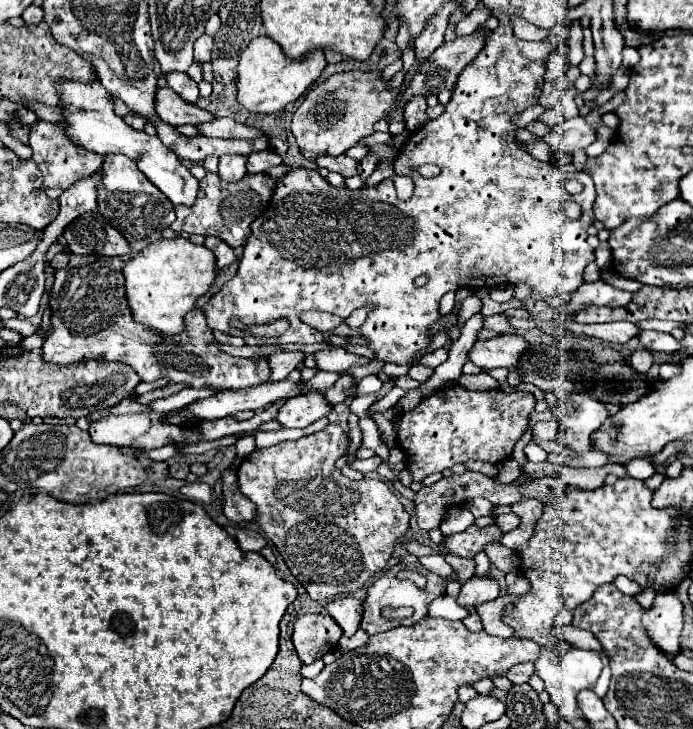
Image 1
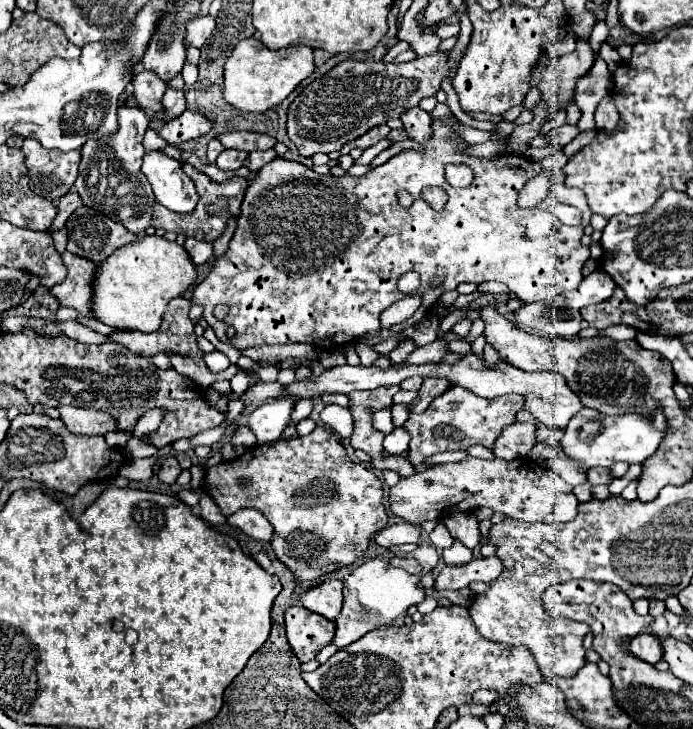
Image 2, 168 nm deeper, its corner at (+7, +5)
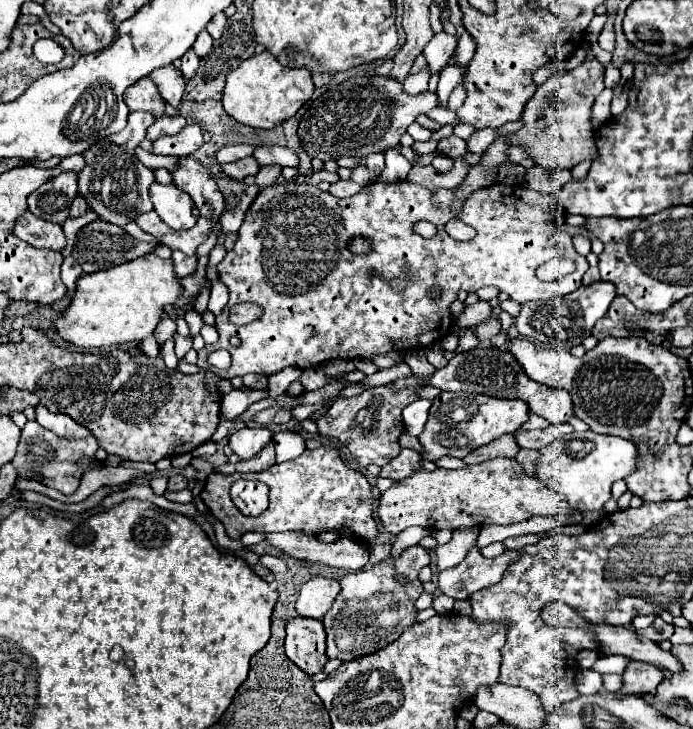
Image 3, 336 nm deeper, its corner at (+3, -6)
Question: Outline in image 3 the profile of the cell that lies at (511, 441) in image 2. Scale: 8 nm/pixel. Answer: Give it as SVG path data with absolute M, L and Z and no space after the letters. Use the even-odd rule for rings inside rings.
M513 433L501 435L499 439L491 441L487 447L479 447L479 451L473 451L471 455L465 457L465 463L483 463L495 457L507 457L507 459L515 459L519 453L519 443L515 439Z

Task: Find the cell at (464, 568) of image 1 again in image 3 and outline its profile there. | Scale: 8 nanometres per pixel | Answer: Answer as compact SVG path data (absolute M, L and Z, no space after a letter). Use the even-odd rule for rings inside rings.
M455 529L453 539L435 549L437 567L447 569L447 567L455 567L459 561L463 561L467 557L467 553L475 547L477 535L479 535L479 529Z

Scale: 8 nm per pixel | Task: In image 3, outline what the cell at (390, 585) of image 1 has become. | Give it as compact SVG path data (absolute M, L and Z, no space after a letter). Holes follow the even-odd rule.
M415 545L401 553L399 559L385 559L367 571L357 571L345 575L341 583L341 593L335 599L331 611L323 617L327 633L327 655L329 659L353 661L357 657L375 653L385 645L393 643L405 627L415 623L415 601L423 593L423 583L419 581L421 567L431 565L431 555L427 549ZM401 573L411 579L409 585L397 583L395 575Z

